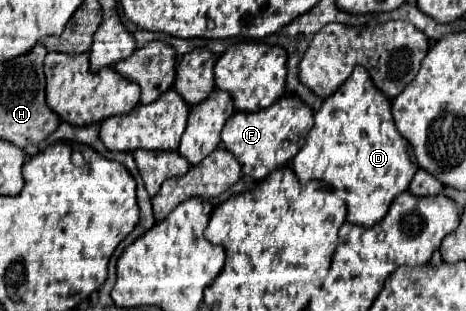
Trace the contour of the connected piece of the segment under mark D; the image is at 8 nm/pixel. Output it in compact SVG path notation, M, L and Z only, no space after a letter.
M357 65L351 77L323 101L305 145L291 167L303 181L319 179L341 189L347 203L347 221L371 227L389 209L389 203L409 187L419 165L407 151L407 139L395 129L391 101L375 87L365 67Z

